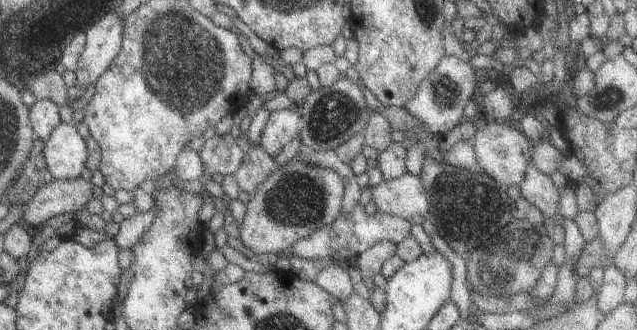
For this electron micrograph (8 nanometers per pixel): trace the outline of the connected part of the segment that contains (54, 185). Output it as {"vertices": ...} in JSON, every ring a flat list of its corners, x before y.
{"vertices":[[81,178,70,180,52,179,40,187,30,200,22,205,20,221,36,227,44,225,52,216,63,213,74,215,81,211,92,198,93,185]]}

